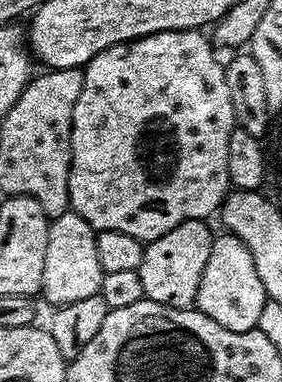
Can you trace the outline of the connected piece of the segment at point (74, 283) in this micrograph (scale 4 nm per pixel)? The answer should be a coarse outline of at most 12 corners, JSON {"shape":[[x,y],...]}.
{"shape":[[68,210],[50,220],[41,299],[99,295],[94,227]]}

